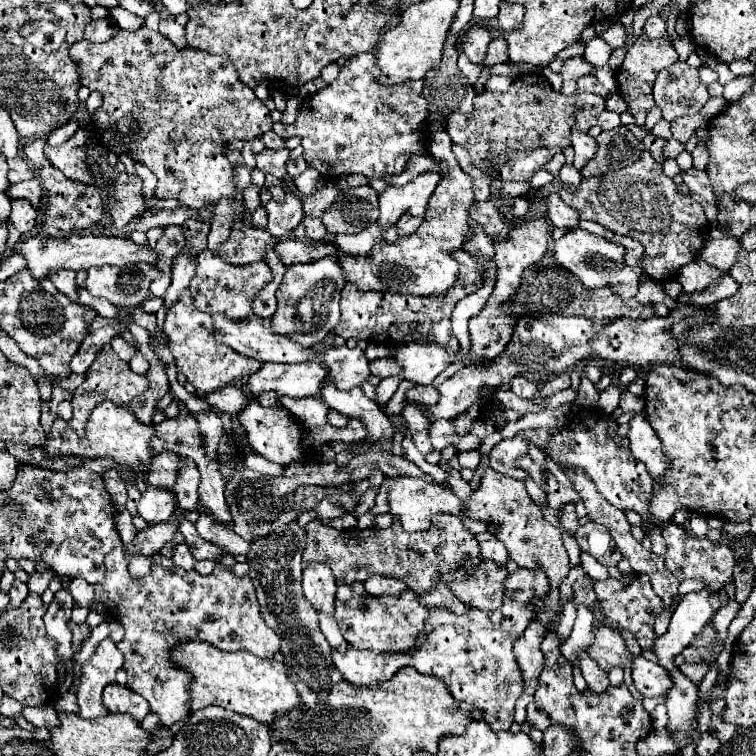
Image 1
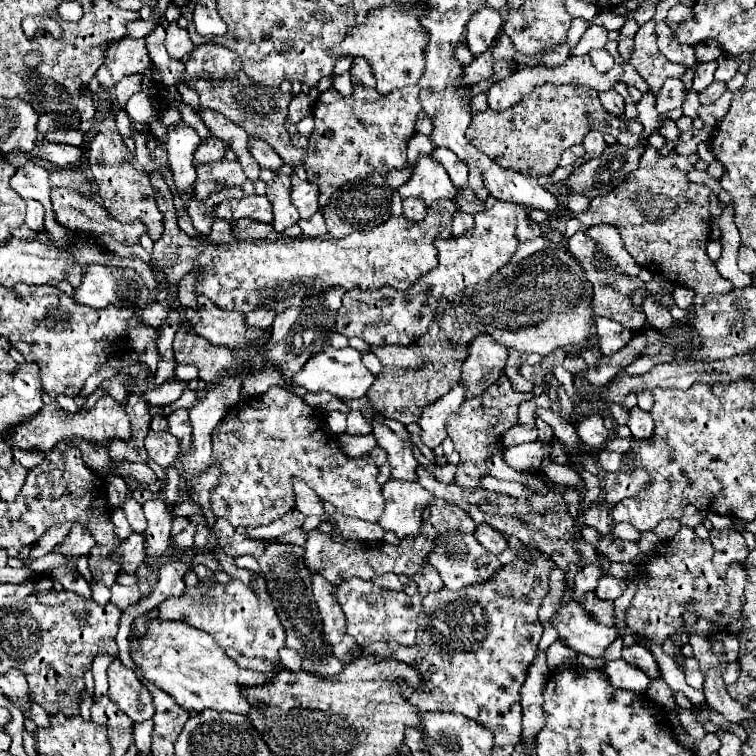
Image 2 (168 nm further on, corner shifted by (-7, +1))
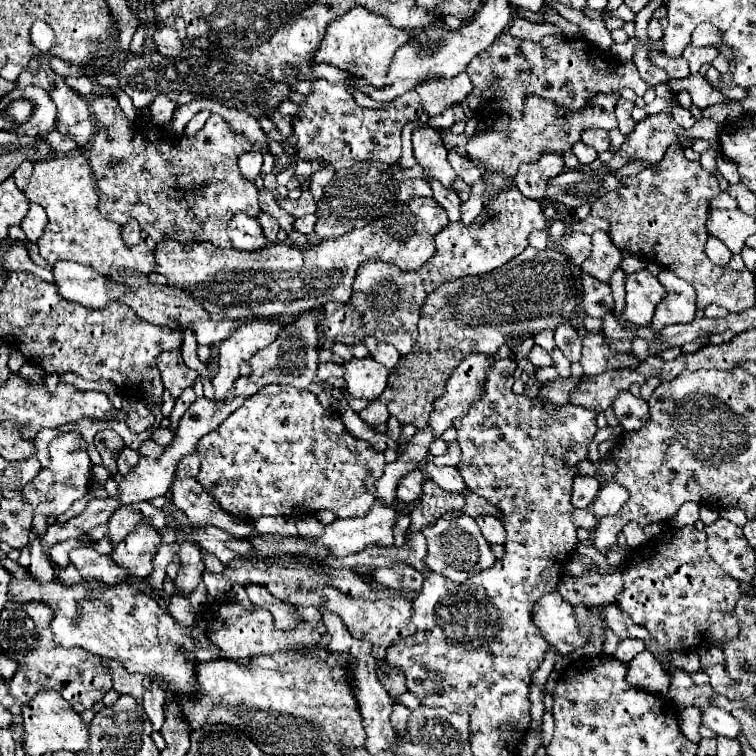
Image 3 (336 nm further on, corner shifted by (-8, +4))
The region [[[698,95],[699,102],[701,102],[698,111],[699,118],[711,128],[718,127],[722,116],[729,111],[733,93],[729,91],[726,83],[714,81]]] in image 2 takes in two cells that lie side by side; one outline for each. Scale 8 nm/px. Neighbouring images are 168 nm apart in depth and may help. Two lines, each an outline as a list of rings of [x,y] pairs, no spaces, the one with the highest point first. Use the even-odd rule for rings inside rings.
[[[714,81],[710,86],[699,92],[699,102],[701,105],[711,105],[717,101],[717,99],[727,91],[726,83],[721,81]]]
[[[727,89],[722,96],[720,96],[715,103],[711,105],[701,105],[699,107],[698,116],[705,125],[711,128],[716,128],[721,123],[722,116],[724,116],[730,108],[730,100],[732,100],[733,93]]]

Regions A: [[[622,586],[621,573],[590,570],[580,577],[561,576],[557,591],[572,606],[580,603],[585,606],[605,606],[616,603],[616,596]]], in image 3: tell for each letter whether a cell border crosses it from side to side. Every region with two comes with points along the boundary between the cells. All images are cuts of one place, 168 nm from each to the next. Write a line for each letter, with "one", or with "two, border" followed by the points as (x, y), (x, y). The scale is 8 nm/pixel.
A: one

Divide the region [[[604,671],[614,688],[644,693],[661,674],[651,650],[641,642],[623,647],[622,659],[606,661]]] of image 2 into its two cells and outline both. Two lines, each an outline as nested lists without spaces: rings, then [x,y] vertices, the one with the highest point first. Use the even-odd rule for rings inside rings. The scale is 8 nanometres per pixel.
[[[642,641],[634,646],[623,647],[622,660],[639,668],[651,681],[660,679],[658,663],[651,650],[646,648]]]
[[[625,660],[606,661],[604,665],[604,671],[614,688],[644,693],[652,682],[639,668],[625,662]]]

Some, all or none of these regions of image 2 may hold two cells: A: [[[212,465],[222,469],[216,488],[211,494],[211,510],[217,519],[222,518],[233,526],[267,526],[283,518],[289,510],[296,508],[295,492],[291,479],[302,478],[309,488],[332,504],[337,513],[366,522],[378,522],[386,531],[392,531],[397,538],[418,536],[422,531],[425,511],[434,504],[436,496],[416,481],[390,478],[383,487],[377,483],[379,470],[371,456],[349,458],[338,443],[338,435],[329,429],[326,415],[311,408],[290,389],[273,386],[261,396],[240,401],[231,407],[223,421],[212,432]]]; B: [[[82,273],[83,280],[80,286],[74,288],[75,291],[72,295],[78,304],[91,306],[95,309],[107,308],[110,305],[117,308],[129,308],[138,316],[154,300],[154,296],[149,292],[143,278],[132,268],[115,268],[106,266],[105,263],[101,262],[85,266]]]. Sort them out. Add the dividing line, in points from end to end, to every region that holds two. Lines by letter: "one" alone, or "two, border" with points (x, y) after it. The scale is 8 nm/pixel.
A: two, border (382, 487), (383, 511), (378, 521)
B: one

